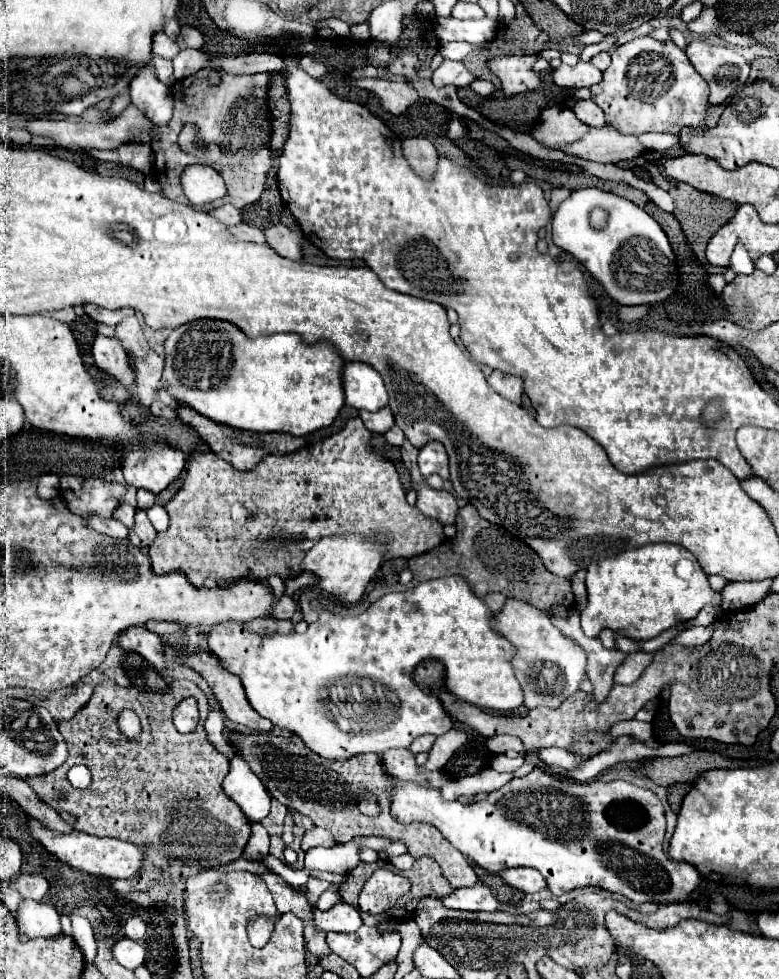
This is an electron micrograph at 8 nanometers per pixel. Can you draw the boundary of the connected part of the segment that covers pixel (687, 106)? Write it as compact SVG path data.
M651 36L633 38L631 42L617 46L611 54L611 66L603 72L603 80L597 86L591 86L591 100L605 112L607 124L615 126L623 134L641 136L645 132L667 132L667 134L679 134L683 126L693 128L705 128L705 110L709 106L707 102L709 86L705 78L693 68L693 64L687 60L685 52L677 48L671 40L659 42Z

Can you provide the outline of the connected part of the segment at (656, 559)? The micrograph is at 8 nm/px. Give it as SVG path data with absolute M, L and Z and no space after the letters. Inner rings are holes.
M647 544L595 562L587 568L585 582L589 604L580 613L580 624L593 638L603 628L611 628L635 640L649 640L675 622L695 618L705 606L721 608L721 592L711 590L697 558L679 544Z

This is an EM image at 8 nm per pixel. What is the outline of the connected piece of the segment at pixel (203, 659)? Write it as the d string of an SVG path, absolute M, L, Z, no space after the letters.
M201 652L199 656L191 656L187 658L187 664L191 668L195 668L211 686L215 698L219 700L225 716L241 726L247 726L249 730L257 730L257 732L271 732L275 726L265 720L263 716L259 716L253 706L249 704L243 684L239 680L239 676L231 674L229 670L225 670L215 656L209 656L207 652Z

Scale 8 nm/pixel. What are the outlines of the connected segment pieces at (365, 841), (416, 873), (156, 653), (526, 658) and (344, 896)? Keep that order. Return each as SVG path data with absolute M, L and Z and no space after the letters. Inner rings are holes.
M357 836L355 842L363 848L373 848L373 850L381 850L381 848L387 848L391 842L387 838L377 838L377 836L371 836L371 838L365 838L365 836Z
M419 858L413 868L409 870L401 870L405 876L409 876L411 880L411 892L405 894L401 898L401 904L393 906L389 912L383 914L365 914L361 912L361 920L365 926L377 926L385 920L403 920L405 912L413 914L419 900L423 896L437 896L437 898L447 898L449 894L453 894L453 886L443 878L441 866L437 866L431 858Z
M129 628L123 636L119 636L119 646L127 652L141 654L147 662L151 662L157 670L165 668L165 644L153 632L145 628Z
M509 600L505 604L505 610L501 614L495 614L495 630L517 648L517 654L513 658L515 676L523 688L527 708L559 708L565 700L581 690L579 686L587 678L587 654L581 646L577 646L575 640L553 626L551 618L545 612L521 600Z
M377 860L373 864L367 864L367 862L359 862L351 872L347 872L343 876L343 882L337 886L339 894L341 894L341 900L355 906L357 908L357 896L365 884L365 880L377 870L377 868L383 868L383 866L391 866L391 862L383 862L383 860Z

